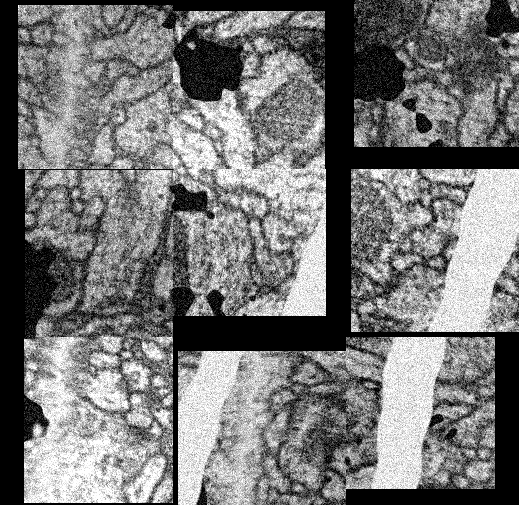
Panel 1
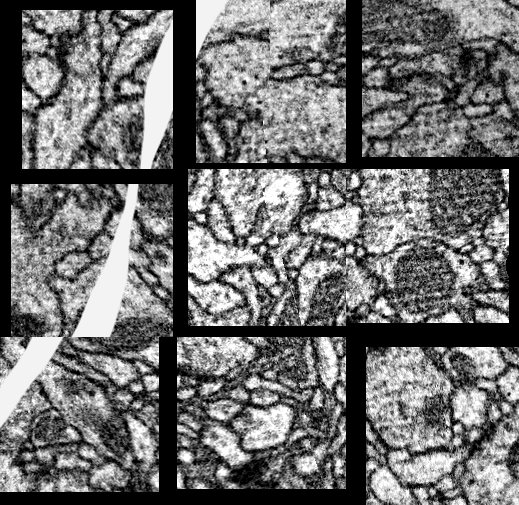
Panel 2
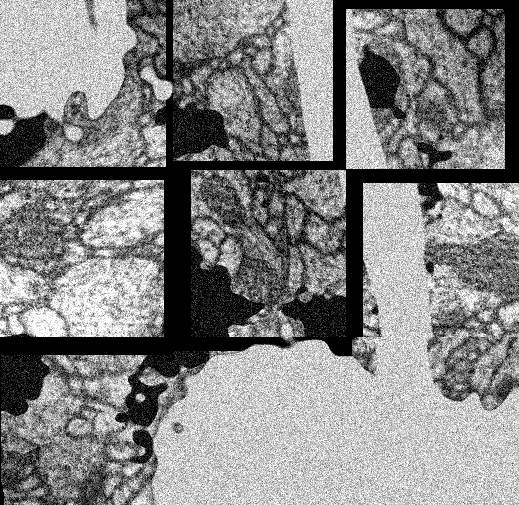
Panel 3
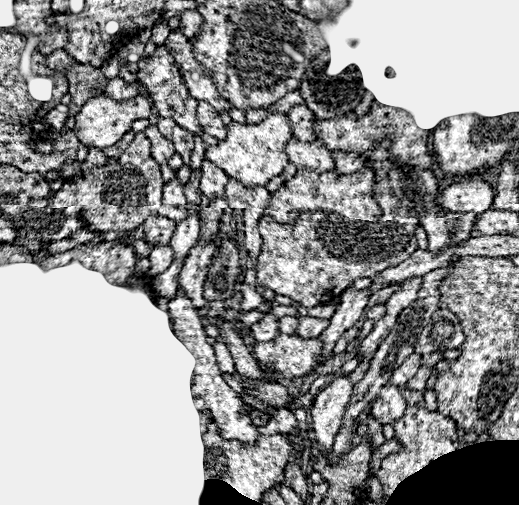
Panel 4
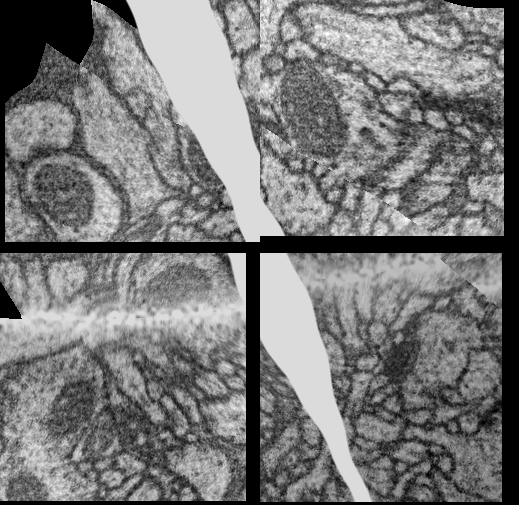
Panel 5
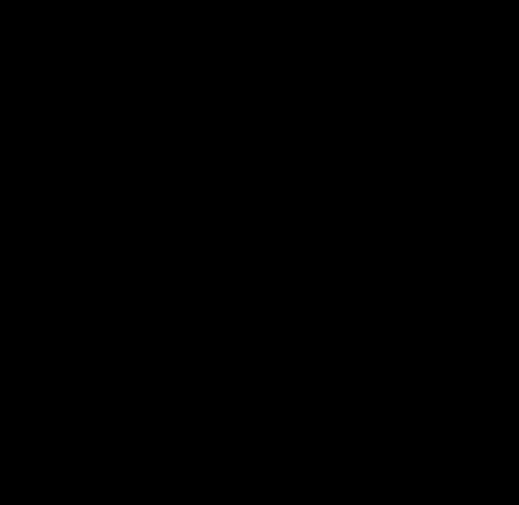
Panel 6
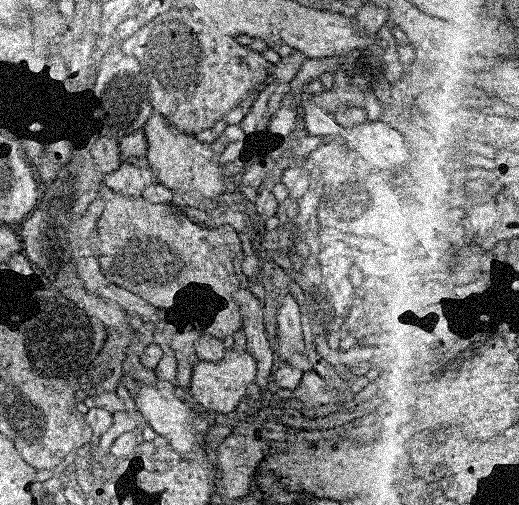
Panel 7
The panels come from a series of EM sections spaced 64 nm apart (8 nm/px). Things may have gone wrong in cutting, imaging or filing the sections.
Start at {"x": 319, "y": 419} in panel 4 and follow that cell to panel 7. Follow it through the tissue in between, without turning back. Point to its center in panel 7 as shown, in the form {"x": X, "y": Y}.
{"x": 156, "y": 404}

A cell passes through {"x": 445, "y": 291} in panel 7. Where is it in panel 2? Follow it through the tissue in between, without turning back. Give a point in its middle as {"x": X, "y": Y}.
{"x": 408, "y": 400}

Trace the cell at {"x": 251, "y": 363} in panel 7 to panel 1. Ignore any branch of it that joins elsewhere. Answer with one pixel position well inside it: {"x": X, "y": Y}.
{"x": 105, "y": 389}

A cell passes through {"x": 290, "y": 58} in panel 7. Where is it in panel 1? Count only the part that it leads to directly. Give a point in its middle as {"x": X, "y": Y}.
{"x": 274, "y": 433}

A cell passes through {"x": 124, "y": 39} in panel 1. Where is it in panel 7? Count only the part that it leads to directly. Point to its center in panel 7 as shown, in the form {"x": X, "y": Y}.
{"x": 176, "y": 162}

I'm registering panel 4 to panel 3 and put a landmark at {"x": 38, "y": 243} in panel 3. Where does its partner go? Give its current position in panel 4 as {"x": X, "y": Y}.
{"x": 48, "y": 221}

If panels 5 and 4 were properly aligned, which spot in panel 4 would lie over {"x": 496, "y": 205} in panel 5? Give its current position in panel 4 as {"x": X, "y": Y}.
{"x": 122, "y": 126}

